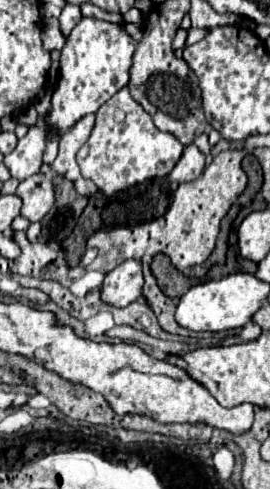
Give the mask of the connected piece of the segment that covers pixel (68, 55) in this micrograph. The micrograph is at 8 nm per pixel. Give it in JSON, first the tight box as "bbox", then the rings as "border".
{"bbox":[46,17,136,135],"border":[[[84,17],[72,29],[60,55],[60,79],[52,95],[50,113],[46,117],[46,123],[56,125],[56,129],[48,131],[58,135],[62,131],[68,131],[82,115],[96,113],[102,103],[106,103],[116,91],[126,87],[134,51],[136,41],[118,25]]]}

